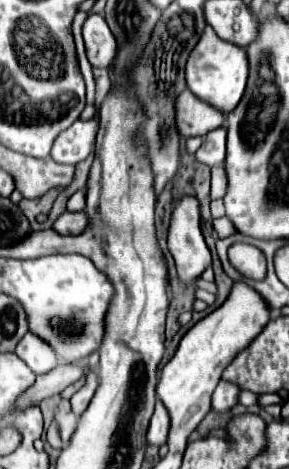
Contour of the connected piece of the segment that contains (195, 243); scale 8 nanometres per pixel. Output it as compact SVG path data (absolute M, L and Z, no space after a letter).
M183 197L171 217L169 251L181 283L189 285L211 265L211 253L201 233L201 211L197 197Z

